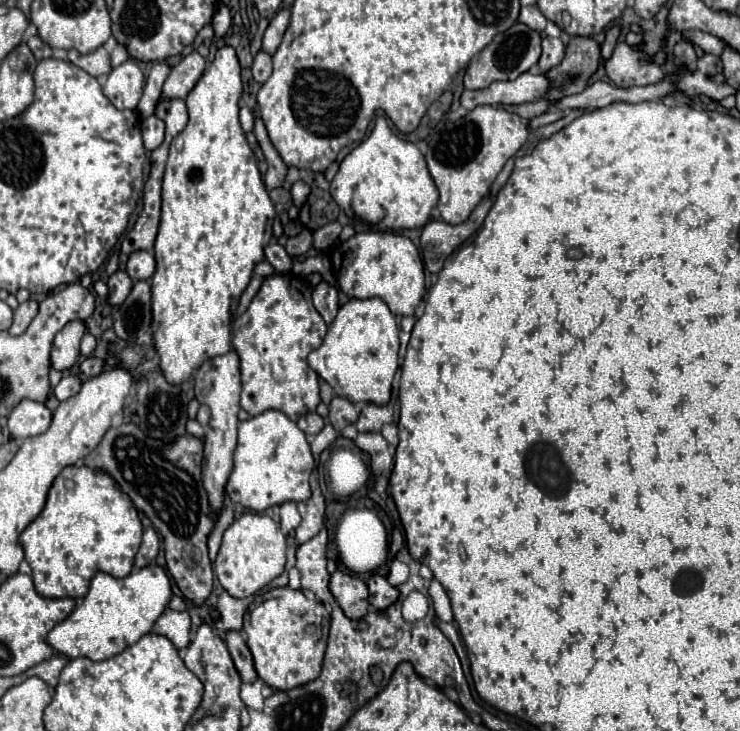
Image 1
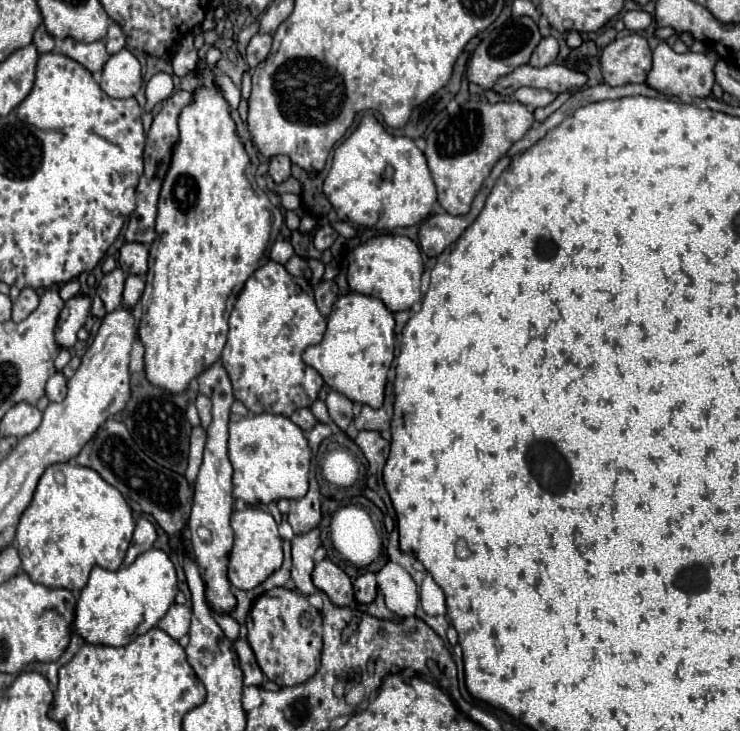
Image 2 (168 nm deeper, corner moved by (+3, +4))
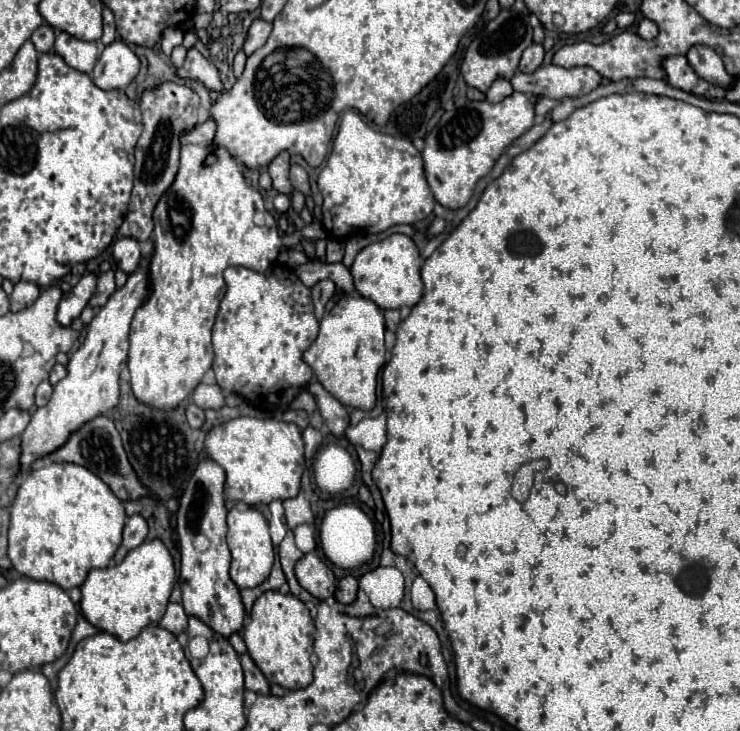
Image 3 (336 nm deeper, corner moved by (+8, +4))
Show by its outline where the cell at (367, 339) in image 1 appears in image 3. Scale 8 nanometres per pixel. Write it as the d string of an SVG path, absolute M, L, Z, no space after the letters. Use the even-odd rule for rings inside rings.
M347 293L333 295L325 305L321 329L311 347L303 353L303 361L313 369L317 381L343 405L371 411L375 407L377 373L385 365L385 319L381 309L365 297Z

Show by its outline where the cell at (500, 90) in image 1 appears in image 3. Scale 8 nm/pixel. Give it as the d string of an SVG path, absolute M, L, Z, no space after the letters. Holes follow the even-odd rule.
M547 65L539 67L535 73L517 71L511 79L515 91L527 95L545 95L551 99L567 99L567 97L583 97L589 91L597 89L603 77L591 67L559 67Z

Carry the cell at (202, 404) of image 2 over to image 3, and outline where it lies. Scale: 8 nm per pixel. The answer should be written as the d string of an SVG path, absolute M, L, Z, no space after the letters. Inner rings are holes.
M201 383L195 389L193 401L201 409L221 409L225 405L225 399L223 399L223 393L221 393L219 385L205 385L205 383Z

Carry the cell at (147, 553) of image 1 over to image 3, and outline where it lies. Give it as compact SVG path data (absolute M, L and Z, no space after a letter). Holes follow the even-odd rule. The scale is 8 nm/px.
M141 515L129 517L127 523L125 523L125 529L123 529L123 543L119 545L119 549L117 549L115 557L113 557L115 563L121 563L123 557L125 557L131 549L139 547L139 545L145 541L145 537L147 537L147 523L145 523L145 519L143 519Z

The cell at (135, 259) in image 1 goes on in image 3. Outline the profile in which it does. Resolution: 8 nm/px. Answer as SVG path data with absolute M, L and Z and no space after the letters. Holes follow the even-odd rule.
M123 237L117 239L113 245L113 259L119 265L121 271L125 273L133 273L141 261L141 253L139 253L139 243L133 237Z

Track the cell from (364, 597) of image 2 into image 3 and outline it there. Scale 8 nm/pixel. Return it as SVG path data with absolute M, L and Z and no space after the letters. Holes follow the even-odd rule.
M345 575L345 577L339 581L333 597L335 597L339 603L353 603L355 597L357 597L357 591L359 591L357 579L351 577L351 575Z

